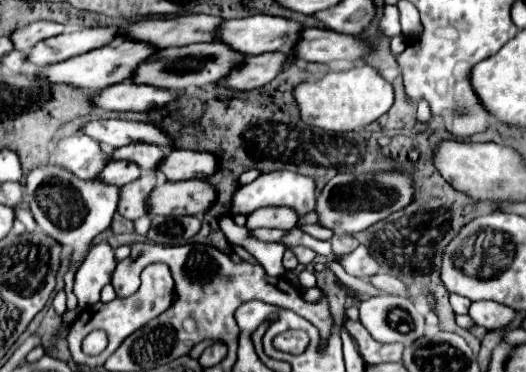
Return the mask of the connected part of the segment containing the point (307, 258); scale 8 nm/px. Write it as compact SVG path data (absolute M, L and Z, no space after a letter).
M296 246L296 248L290 248L290 250L296 254L296 258L298 258L298 262L302 266L310 266L314 262L314 258L316 258L316 254L310 248L304 248L304 246Z

